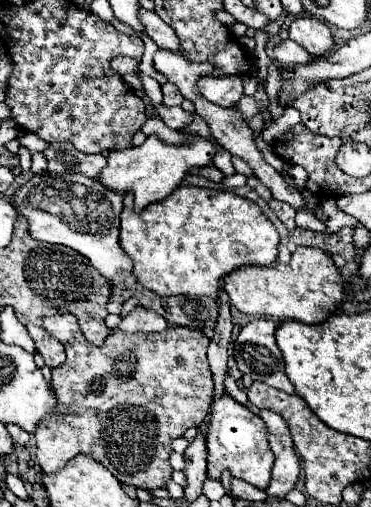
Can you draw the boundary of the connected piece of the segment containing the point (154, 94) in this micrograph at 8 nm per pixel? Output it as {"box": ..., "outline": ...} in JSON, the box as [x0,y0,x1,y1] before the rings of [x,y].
{"box":[137,72,163,106],"outline":[[[137,72],[137,76],[143,80],[143,88],[145,88],[145,94],[149,96],[149,100],[151,100],[151,104],[155,106],[159,106],[159,104],[163,104],[163,96],[161,96],[161,86],[159,86],[159,82],[157,80],[153,80],[153,78],[149,78],[149,76],[145,76],[145,74],[141,74],[141,72]]]}

